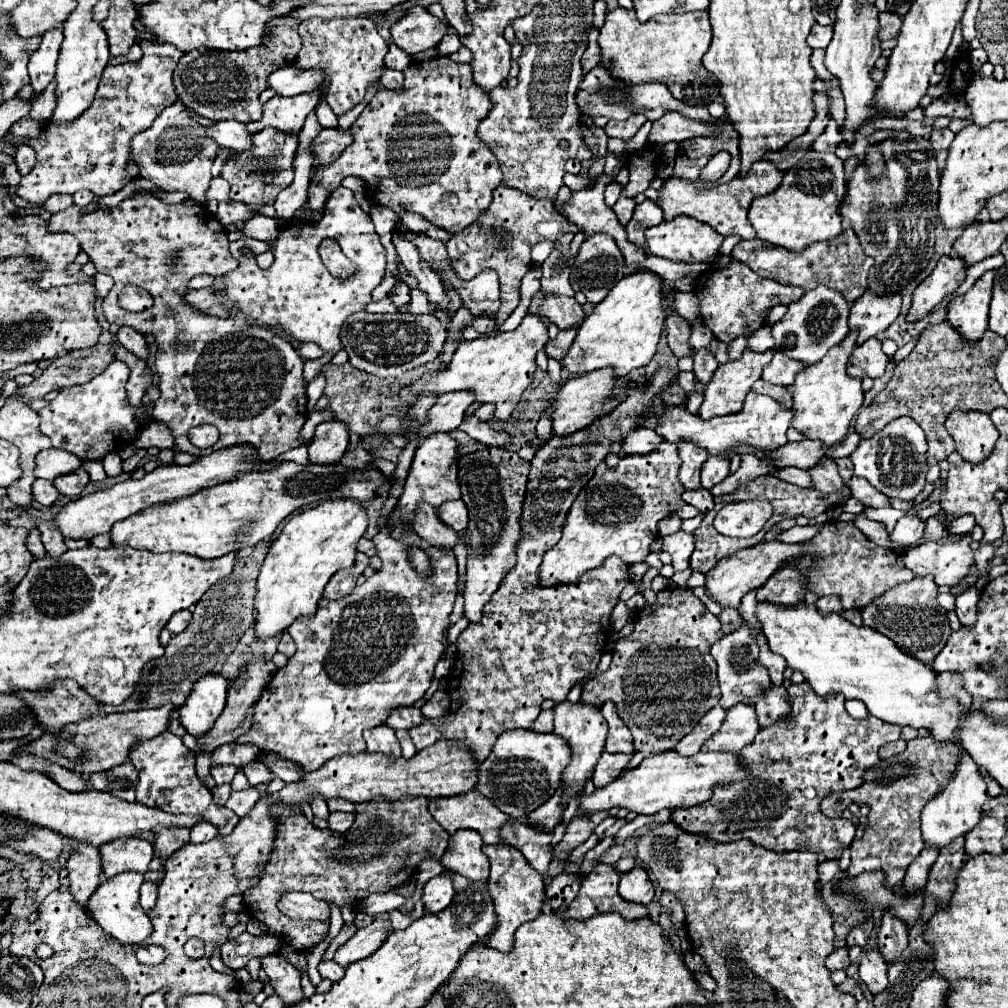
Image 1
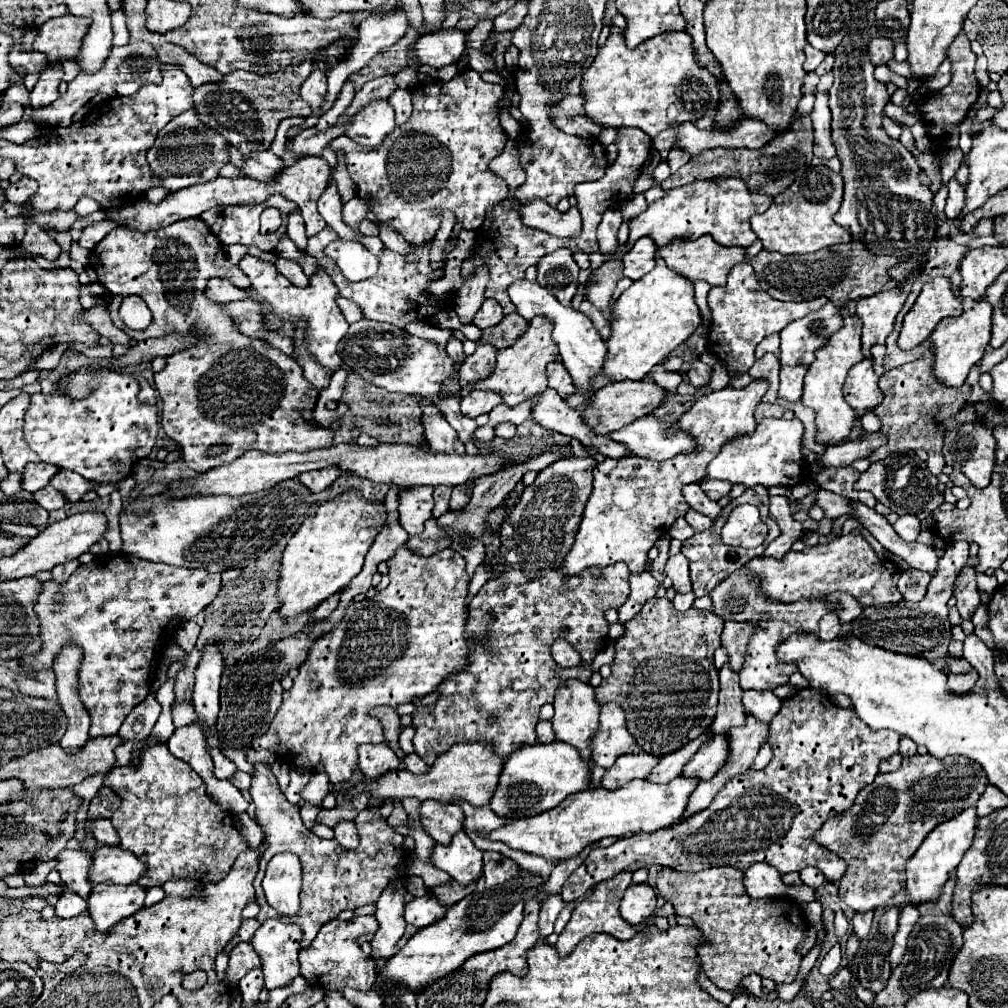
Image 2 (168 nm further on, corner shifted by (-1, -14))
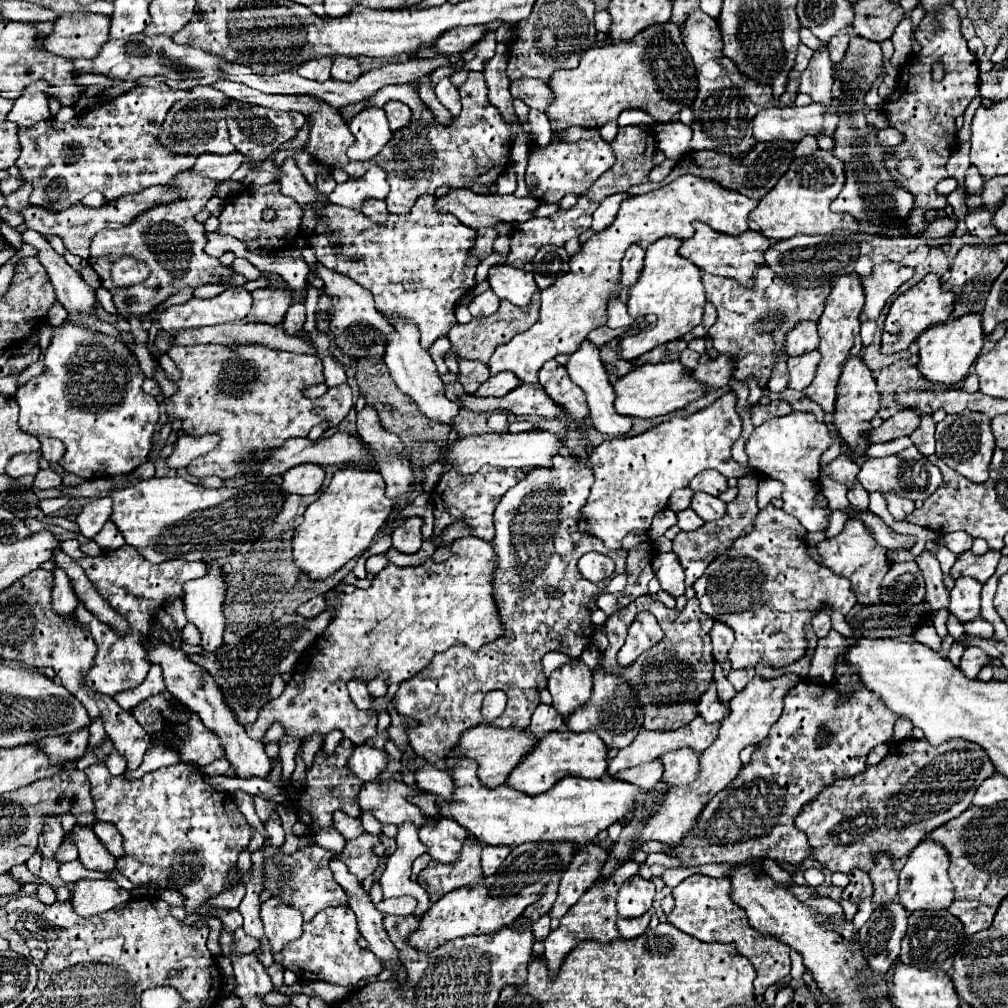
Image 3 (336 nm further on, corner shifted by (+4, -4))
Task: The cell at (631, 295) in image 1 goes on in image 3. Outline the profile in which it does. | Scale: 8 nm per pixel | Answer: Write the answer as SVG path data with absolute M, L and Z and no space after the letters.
M666 236L666 238L660 238L654 244L650 244L646 250L644 270L642 270L636 286L630 288L628 312L632 318L654 314L656 324L654 324L654 328L642 330L640 334L626 336L620 340L620 356L624 360L634 360L660 344L678 340L702 322L702 312L704 312L704 304L706 304L706 294L704 294L704 286L702 286L702 278L700 278L702 274L696 264L692 264L690 260L686 260L678 254L680 244L682 244L682 240L678 240L676 236Z

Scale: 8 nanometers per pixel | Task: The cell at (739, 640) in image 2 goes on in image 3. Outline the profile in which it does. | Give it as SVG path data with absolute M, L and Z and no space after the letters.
M716 622L712 628L712 646L714 646L714 658L722 666L724 674L728 674L732 670L730 660L728 660L728 650L730 650L732 642L734 642L734 632L728 626L724 626L722 622Z

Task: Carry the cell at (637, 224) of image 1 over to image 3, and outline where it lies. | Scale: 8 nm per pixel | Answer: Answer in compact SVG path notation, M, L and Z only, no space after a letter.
M630 246L622 260L622 284L624 284L624 290L620 294L622 302L628 302L628 290L638 282L642 268L644 268L644 250L640 246Z

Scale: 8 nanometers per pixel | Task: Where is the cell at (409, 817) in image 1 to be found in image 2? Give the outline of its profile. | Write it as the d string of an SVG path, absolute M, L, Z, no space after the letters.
M255 764L255 774L253 774L253 784L249 788L253 802L257 806L257 822L261 826L261 830L265 832L265 852L261 854L261 862L259 862L259 872L255 878L255 892L257 898L255 902L259 904L259 914L257 920L265 922L269 918L275 918L275 910L267 904L263 888L261 888L261 880L265 876L265 866L271 860L271 856L279 854L279 852L293 852L301 858L303 864L303 888L301 888L301 910L297 916L291 918L291 922L295 922L297 926L303 928L303 942L301 948L307 948L319 928L329 922L331 918L335 918L341 910L353 910L365 904L375 904L381 896L381 892L401 880L405 876L407 870L407 848L405 848L405 838L395 832L387 820L381 816L381 808L379 806L367 806L365 810L361 810L355 818L359 836L361 836L361 844L357 846L357 850L343 850L339 844L335 844L333 840L321 840L317 838L301 820L299 816L299 806L291 804L285 794L279 790L277 778L271 774L267 764Z

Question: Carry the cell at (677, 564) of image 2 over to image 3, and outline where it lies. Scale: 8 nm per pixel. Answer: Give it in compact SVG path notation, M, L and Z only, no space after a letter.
M658 552L652 560L652 568L654 568L654 574L664 592L668 592L674 598L684 594L684 588L686 588L684 574L682 574L682 566L674 552L668 552L668 554Z

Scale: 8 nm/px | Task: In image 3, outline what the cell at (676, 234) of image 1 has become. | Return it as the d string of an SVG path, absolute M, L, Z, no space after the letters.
M696 222L696 234L688 240L682 242L680 252L684 254L684 258L688 258L690 262L694 262L700 270L710 272L714 276L724 276L724 278L732 278L738 284L742 284L744 288L752 288L754 286L754 276L756 270L760 266L764 266L764 252L772 246L774 242L768 240L766 236L762 236L760 232L752 232L746 230L740 236L728 236L728 234L720 234L716 230L712 230L710 226Z

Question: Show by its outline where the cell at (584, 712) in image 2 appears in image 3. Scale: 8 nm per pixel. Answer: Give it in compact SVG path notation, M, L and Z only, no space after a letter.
M580 660L564 664L548 678L548 690L554 698L554 708L568 718L578 706L586 704L592 694L592 670Z

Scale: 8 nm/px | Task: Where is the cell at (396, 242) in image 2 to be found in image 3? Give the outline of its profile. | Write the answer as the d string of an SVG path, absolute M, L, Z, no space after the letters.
M366 200L362 210L360 210L364 216L368 216L370 220L374 222L384 222L388 218L388 210L386 210L386 202L384 200Z

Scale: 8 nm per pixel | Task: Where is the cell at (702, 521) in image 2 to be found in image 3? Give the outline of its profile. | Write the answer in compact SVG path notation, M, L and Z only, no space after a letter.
M686 508L686 510L678 512L678 526L680 526L680 530L690 532L690 530L698 530L700 526L704 526L704 522L702 522L702 518L698 518L698 514L694 514L694 510Z

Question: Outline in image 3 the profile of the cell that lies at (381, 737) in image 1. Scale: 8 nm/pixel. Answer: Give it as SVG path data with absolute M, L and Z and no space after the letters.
M360 744L356 746L354 754L348 760L348 770L352 776L360 778L362 782L370 782L376 780L380 776L380 772L388 766L388 758L386 752L376 750L372 746Z

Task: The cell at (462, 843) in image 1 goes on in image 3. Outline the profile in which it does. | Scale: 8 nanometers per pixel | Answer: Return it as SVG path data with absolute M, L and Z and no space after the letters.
M440 818L438 822L420 828L420 842L428 848L428 854L442 864L450 864L458 858L466 836L468 832L448 818Z

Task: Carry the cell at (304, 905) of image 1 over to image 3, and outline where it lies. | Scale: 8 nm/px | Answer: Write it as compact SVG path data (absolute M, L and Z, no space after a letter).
M336 906L322 910L314 920L304 924L304 932L290 946L274 954L274 962L292 970L300 982L328 982L338 986L354 986L366 976L378 976L382 972L382 962L370 954L370 950L360 948L358 928L354 912L348 906Z

